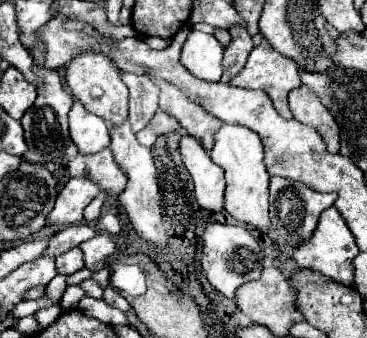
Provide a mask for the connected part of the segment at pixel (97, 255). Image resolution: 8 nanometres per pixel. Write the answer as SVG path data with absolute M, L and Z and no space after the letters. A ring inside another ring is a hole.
M98 233L90 241L82 243L80 249L84 251L84 267L90 271L100 271L102 267L106 267L106 259L110 255L120 253L108 233Z

